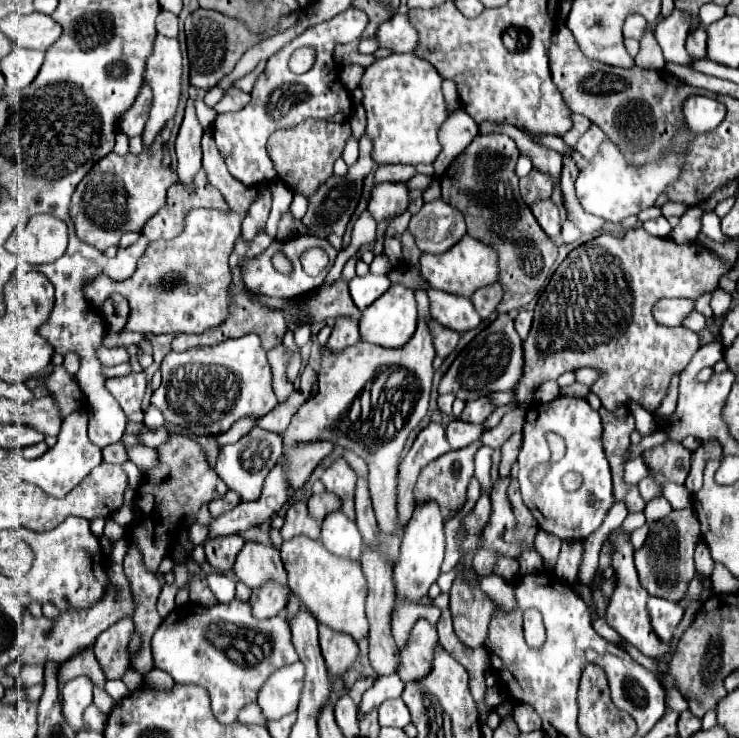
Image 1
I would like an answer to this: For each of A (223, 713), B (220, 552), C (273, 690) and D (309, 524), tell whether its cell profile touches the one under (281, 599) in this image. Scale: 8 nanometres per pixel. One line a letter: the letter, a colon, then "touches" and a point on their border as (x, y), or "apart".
A: touches (261, 618)
B: apart
C: apart
D: apart

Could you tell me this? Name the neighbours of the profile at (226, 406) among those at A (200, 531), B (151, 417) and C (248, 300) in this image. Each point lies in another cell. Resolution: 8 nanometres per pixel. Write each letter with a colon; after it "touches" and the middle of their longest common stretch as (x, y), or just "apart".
A: apart
B: touches (162, 415)
C: touches (225, 340)

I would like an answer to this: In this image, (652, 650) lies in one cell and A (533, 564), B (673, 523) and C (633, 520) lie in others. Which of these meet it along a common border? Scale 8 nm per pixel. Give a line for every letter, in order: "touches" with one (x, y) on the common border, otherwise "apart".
A: apart
B: touches (637, 575)
C: touches (623, 532)

